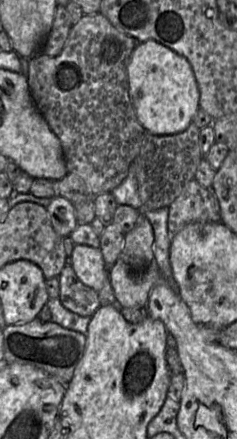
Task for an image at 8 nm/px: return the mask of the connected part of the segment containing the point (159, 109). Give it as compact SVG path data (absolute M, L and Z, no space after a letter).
M153 39L137 45L128 65L129 94L139 123L154 135L185 131L200 109L200 92L189 61Z

